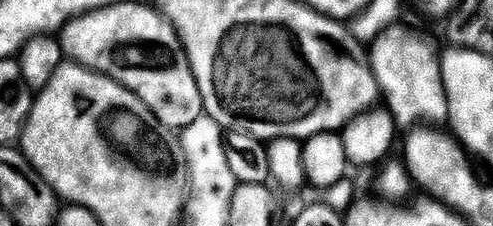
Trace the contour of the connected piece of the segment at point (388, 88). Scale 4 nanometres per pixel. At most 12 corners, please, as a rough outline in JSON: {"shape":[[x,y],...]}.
{"shape":[[396,23],[369,49],[398,128],[448,118],[440,54]]}

